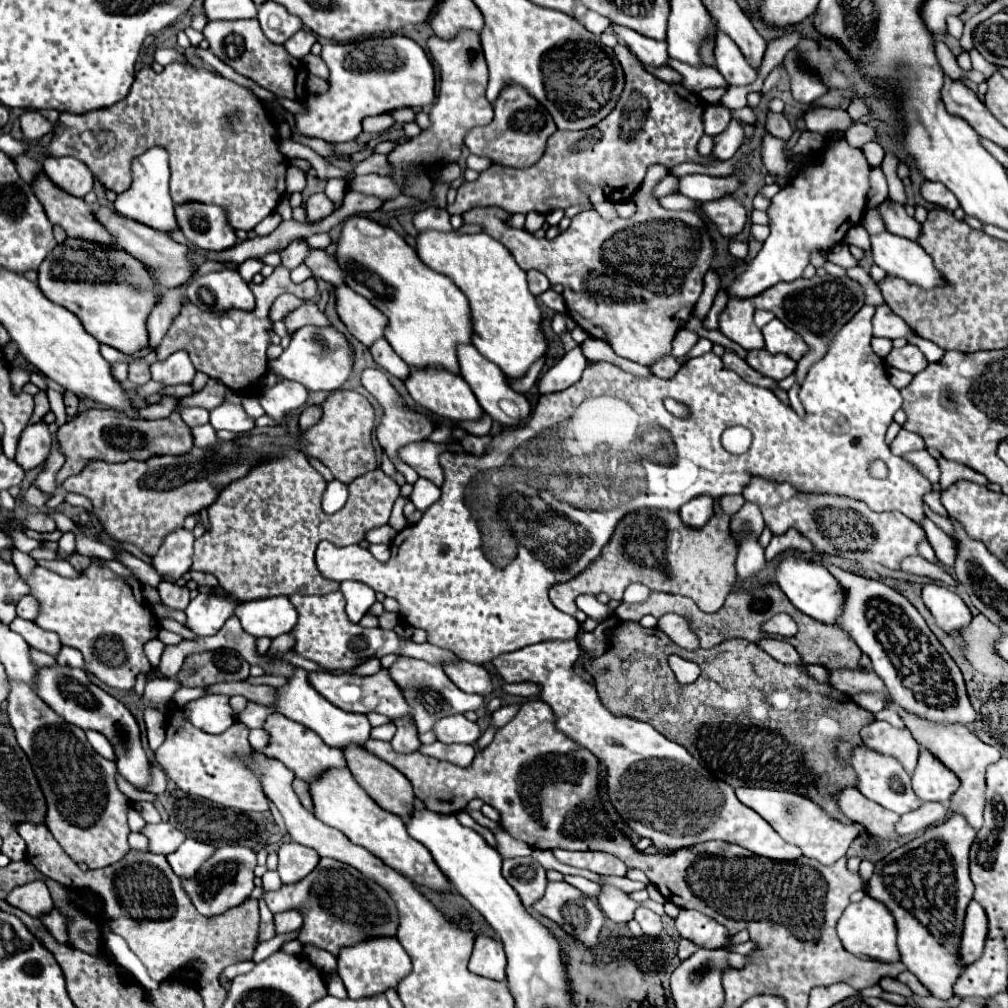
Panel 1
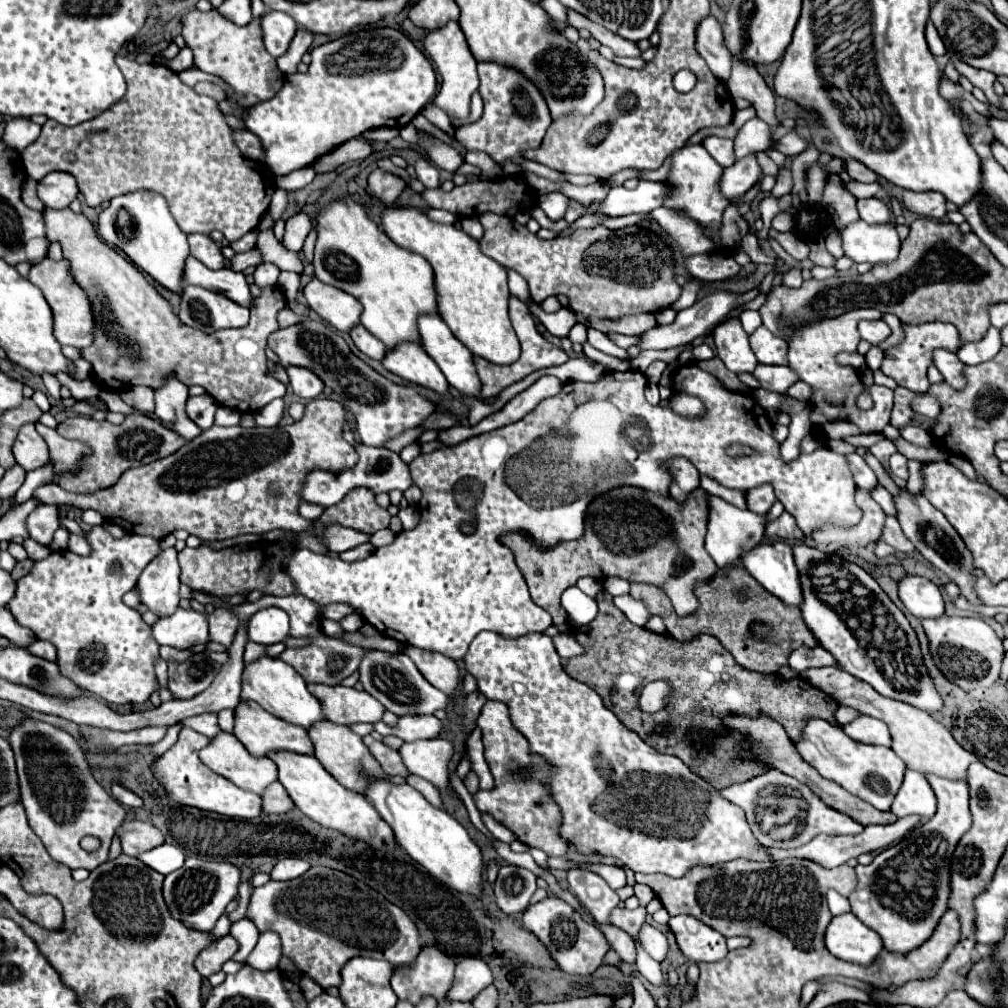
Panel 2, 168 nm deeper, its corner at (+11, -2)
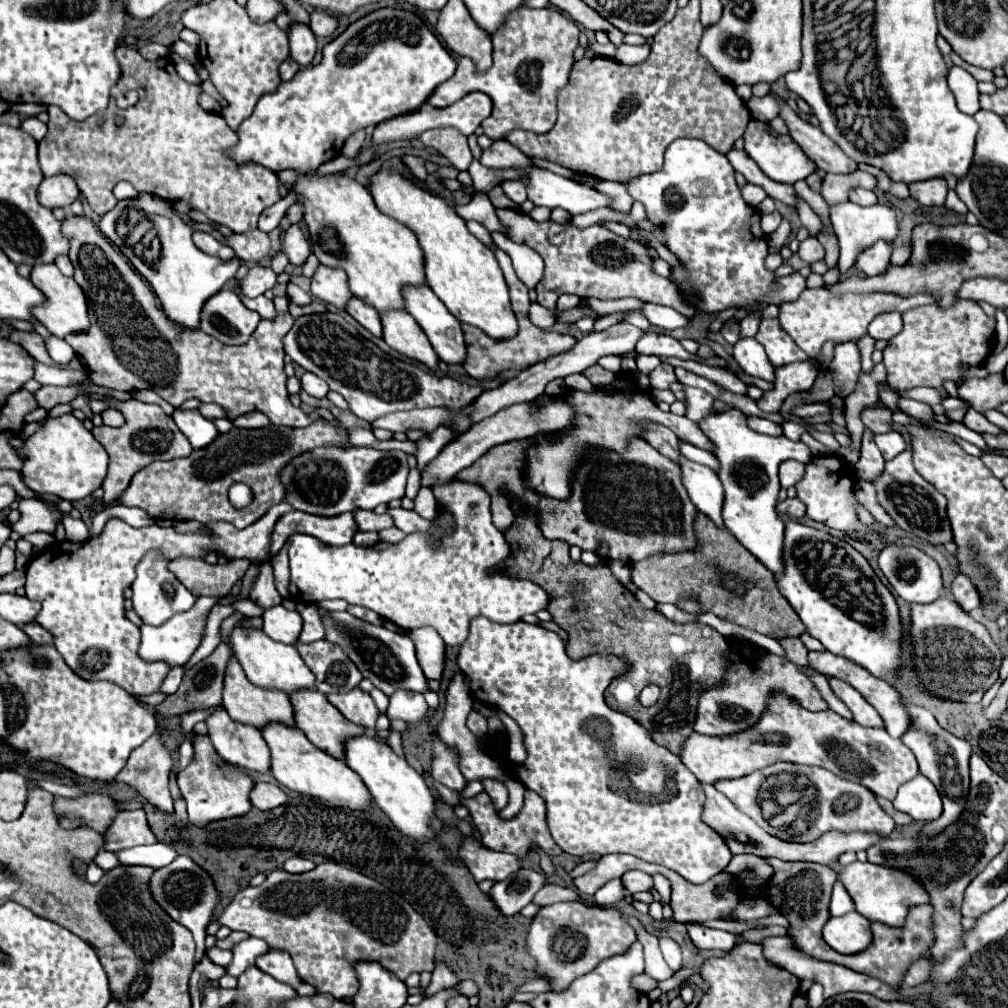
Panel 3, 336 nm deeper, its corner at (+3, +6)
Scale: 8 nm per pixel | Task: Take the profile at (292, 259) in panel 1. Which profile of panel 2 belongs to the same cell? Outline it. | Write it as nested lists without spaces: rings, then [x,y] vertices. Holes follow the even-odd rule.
[[[259,265],[259,267],[255,269],[255,273],[253,273],[255,285],[257,285],[259,289],[265,289],[265,287],[269,287],[269,285],[275,285],[279,273],[281,273],[281,271],[279,271],[275,265]]]

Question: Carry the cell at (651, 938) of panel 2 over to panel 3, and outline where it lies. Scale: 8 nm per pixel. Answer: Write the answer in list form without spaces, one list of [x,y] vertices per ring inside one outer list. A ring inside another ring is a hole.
[[[667,935],[659,937],[659,947],[661,947],[661,953],[667,961],[667,965],[673,969],[673,971],[679,971],[681,969],[681,947]]]

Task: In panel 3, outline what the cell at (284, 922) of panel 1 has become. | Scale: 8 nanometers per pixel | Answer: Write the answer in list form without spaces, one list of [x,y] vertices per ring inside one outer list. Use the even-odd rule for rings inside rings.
[[[271,949],[269,953],[263,953],[257,957],[257,967],[271,977],[275,977],[281,983],[291,985],[299,995],[315,995],[317,989],[313,989],[309,983],[303,983],[293,967],[293,961],[289,953],[281,953],[281,949]]]

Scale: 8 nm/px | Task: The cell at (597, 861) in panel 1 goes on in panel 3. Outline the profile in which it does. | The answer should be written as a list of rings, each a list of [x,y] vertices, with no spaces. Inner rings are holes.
[[[627,871],[621,875],[621,881],[625,885],[625,889],[629,893],[635,893],[635,891],[647,891],[647,889],[653,889],[653,879],[651,875],[643,873],[643,871]]]

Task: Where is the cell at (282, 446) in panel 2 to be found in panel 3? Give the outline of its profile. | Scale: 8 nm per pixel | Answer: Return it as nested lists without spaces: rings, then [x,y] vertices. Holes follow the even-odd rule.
[[[313,421],[313,425],[303,429],[289,429],[289,427],[277,427],[269,425],[263,429],[239,429],[231,427],[229,433],[219,433],[213,443],[209,443],[205,449],[195,449],[189,457],[183,459],[171,459],[171,461],[153,461],[141,471],[133,475],[133,481],[129,483],[129,489],[121,495],[119,503],[127,507],[139,507],[147,511],[153,519],[171,519],[171,521],[189,521],[195,519],[203,525],[209,525],[213,521],[227,521],[233,523],[237,529],[243,529],[255,521],[259,521],[273,505],[281,503],[285,499],[285,485],[281,485],[281,469],[301,453],[307,453],[315,447],[345,447],[345,429],[337,429],[337,425],[325,425],[325,421]],[[243,481],[253,489],[253,503],[245,509],[231,507],[227,499],[227,491],[233,483]]]

